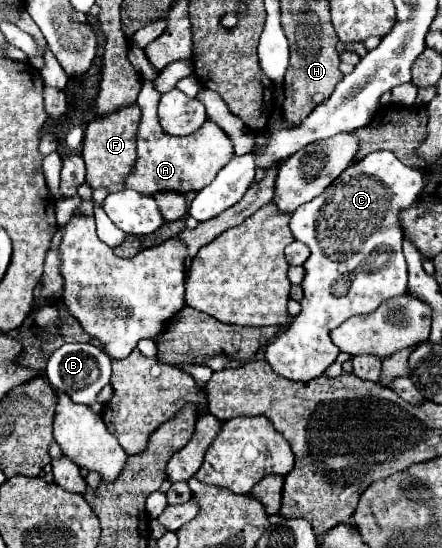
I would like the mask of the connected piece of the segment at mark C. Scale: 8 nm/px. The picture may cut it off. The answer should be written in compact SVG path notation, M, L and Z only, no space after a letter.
M376 151L352 163L332 185L328 185L328 189L324 189L324 193L320 193L320 197L300 205L300 209L290 215L290 231L294 239L306 243L312 253L304 263L306 277L302 281L302 311L298 317L294 317L292 325L282 331L266 349L266 361L278 375L294 381L310 381L320 377L340 353L340 349L330 341L330 331L348 317L372 313L384 301L400 297L406 291L408 275L402 255L402 229L398 215L418 199L422 187L424 179L420 169L406 167L388 151Z

